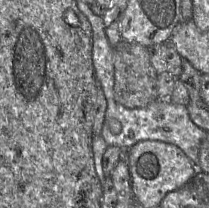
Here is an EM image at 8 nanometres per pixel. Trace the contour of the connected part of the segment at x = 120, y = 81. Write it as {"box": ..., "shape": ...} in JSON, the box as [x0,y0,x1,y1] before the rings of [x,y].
{"box":[114,41,159,109],"shape":[[[120,41],[114,47],[114,100],[128,109],[144,108],[159,98],[158,74],[153,68],[147,47]]]}

